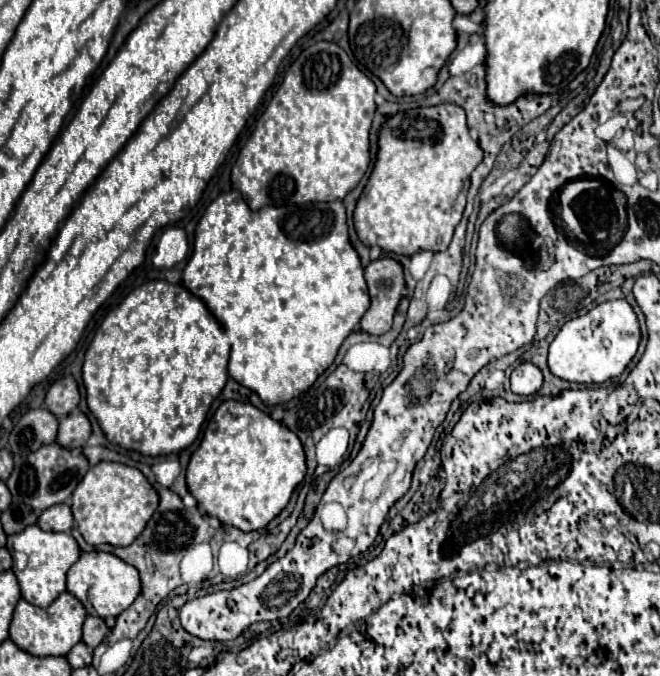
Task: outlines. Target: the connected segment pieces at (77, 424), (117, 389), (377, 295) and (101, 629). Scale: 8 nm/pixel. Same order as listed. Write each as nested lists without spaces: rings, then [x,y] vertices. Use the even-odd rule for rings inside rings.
[[[74,411],[60,419],[58,439],[66,449],[82,449],[92,435],[92,423],[82,411]]]
[[[150,281],[136,287],[98,327],[84,359],[84,385],[90,411],[96,415],[108,441],[144,455],[170,455],[190,447],[206,421],[212,401],[228,381],[230,343],[206,303],[182,283]]]
[[[380,257],[364,269],[372,305],[360,321],[360,329],[370,335],[390,331],[396,307],[406,289],[404,267],[392,257]]]
[[[90,615],[90,617],[86,617],[86,621],[84,621],[84,637],[82,637],[82,641],[84,641],[90,649],[94,649],[96,645],[100,645],[100,643],[104,641],[104,637],[108,635],[108,631],[110,631],[110,627],[106,625],[106,621],[104,621],[102,617]]]

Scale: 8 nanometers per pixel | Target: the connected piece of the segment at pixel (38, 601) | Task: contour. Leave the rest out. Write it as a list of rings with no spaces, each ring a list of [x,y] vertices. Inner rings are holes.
[[[28,525],[22,533],[10,535],[6,547],[14,555],[12,571],[18,577],[22,597],[38,607],[48,607],[62,591],[66,591],[66,573],[80,559],[80,547],[70,533],[50,533],[42,531],[38,525]]]

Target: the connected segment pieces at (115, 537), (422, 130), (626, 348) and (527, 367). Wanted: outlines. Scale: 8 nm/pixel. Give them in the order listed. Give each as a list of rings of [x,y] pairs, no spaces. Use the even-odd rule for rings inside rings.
[[[100,461],[98,465],[90,467],[84,481],[72,495],[72,513],[76,527],[90,545],[130,545],[144,531],[144,525],[158,509],[158,505],[160,495],[146,479],[146,475],[136,467],[114,461]]]
[[[440,103],[424,109],[410,109],[390,117],[380,129],[376,165],[354,211],[354,225],[362,243],[380,245],[384,251],[408,257],[418,251],[444,251],[462,219],[470,175],[482,159],[484,151],[480,143],[472,139],[466,125],[466,111],[460,105]]]
[[[612,299],[596,305],[582,317],[570,319],[562,325],[560,333],[550,343],[548,365],[550,371],[574,383],[604,383],[618,377],[638,351],[642,339],[640,323],[626,299]]]
[[[520,363],[512,375],[510,375],[510,381],[512,381],[512,391],[518,393],[518,395],[534,395],[540,387],[542,387],[542,371],[534,365],[534,363]]]

